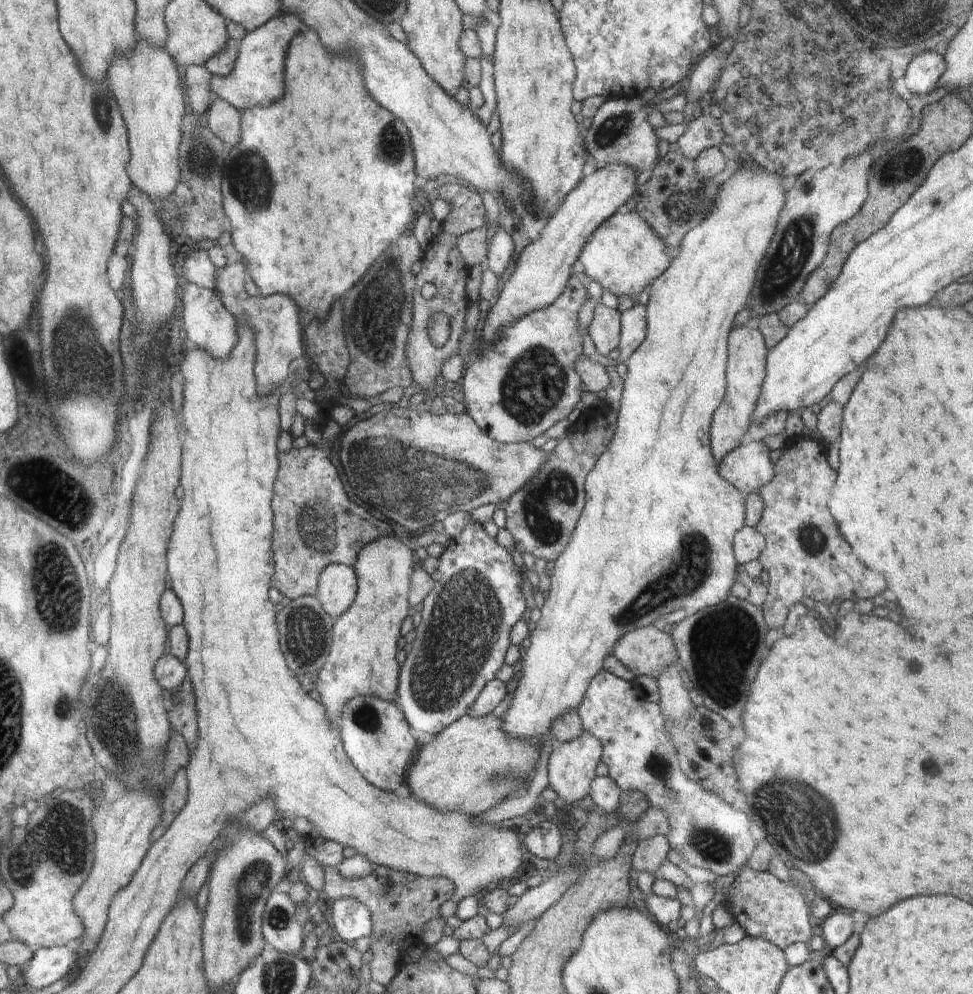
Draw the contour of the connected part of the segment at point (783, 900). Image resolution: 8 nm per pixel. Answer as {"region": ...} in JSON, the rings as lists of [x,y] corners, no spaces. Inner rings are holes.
{"region":[[[745,866],[729,879],[729,886],[728,898],[721,899],[721,902],[746,935],[764,938],[776,944],[783,952],[786,946],[794,942],[808,944],[812,938],[812,924],[808,916],[810,910],[804,902],[804,896],[794,884],[790,884],[790,880],[782,882],[769,871],[757,872]]]}

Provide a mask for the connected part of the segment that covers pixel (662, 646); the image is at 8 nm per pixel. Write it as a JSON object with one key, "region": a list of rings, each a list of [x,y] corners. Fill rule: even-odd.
{"region":[[[653,624],[624,634],[614,646],[614,656],[634,677],[649,676],[656,680],[674,666],[677,644]]]}

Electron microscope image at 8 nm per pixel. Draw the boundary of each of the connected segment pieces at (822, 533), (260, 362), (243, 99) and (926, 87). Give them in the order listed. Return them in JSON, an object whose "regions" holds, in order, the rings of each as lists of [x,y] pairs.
{"regions":[[[[796,436],[788,439],[783,448],[782,456],[774,464],[774,478],[769,485],[757,491],[764,501],[762,519],[755,527],[764,538],[764,551],[758,556],[762,570],[769,574],[768,594],[760,610],[765,620],[766,628],[778,628],[784,624],[784,618],[790,612],[790,606],[805,600],[814,601],[820,609],[833,610],[833,600],[866,600],[886,590],[886,582],[882,574],[866,568],[856,556],[852,556],[850,544],[840,534],[832,514],[828,512],[828,498],[832,494],[836,482],[836,470],[830,468],[826,460],[824,448],[810,438]]],[[[240,261],[217,269],[214,291],[220,295],[221,301],[237,317],[237,320],[244,317],[253,324],[257,345],[255,374],[258,394],[265,395],[287,380],[286,376],[290,374],[290,362],[294,358],[306,356],[302,338],[302,316],[300,316],[300,306],[296,306],[298,302],[292,295],[282,293],[267,297],[250,296],[245,289],[245,271],[246,268],[240,264]]],[[[284,12],[278,18],[272,17],[264,25],[251,30],[238,43],[237,59],[232,72],[227,75],[213,75],[210,79],[210,89],[240,112],[253,109],[255,106],[264,106],[270,100],[282,96],[284,66],[289,44],[302,30],[304,30],[302,20],[288,12]]],[[[924,50],[908,64],[904,77],[911,94],[930,94],[946,72],[946,62],[936,50]]]]}

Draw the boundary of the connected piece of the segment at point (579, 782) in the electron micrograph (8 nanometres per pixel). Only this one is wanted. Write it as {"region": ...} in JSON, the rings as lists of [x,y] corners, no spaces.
{"region":[[[583,730],[578,738],[564,742],[558,748],[554,747],[548,758],[548,779],[552,790],[567,804],[584,799],[590,793],[592,778],[596,776],[596,766],[600,758],[603,758],[602,744],[594,734],[586,730]]]}

